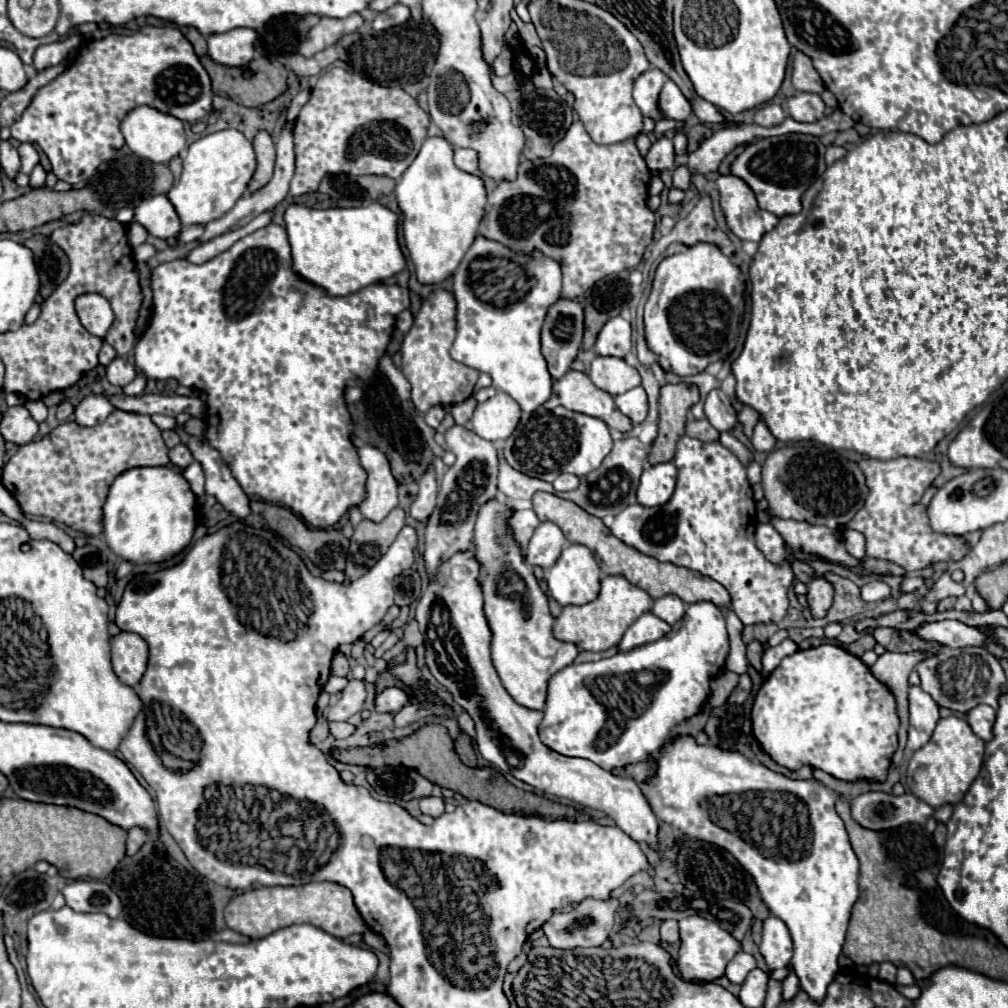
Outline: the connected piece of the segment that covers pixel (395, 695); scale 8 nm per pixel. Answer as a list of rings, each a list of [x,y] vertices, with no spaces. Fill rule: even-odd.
[[[394,686],[394,688],[382,690],[374,698],[374,708],[376,708],[376,712],[390,712],[390,714],[394,714],[394,712],[398,712],[406,704],[406,700],[408,700],[406,692]]]

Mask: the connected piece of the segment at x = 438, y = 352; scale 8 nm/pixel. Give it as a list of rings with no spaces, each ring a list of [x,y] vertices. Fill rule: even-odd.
[[[434,290],[420,306],[410,332],[402,342],[402,374],[412,384],[412,402],[420,414],[440,404],[464,402],[478,380],[478,370],[452,360],[450,346],[456,338],[456,300],[448,290]]]

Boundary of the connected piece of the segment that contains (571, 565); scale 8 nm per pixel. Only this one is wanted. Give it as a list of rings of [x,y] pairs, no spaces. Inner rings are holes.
[[[568,544],[558,562],[546,570],[550,596],[562,604],[588,604],[600,592],[600,566],[586,546]]]

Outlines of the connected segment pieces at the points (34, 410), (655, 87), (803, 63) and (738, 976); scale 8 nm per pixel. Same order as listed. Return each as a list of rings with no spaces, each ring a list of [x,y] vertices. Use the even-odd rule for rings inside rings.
[[[26,400],[24,406],[28,408],[28,412],[32,414],[32,418],[36,422],[44,422],[46,420],[46,406],[42,400]]]
[[[658,68],[648,70],[634,82],[634,102],[640,108],[642,116],[648,116],[652,120],[664,118],[658,108],[658,94],[666,82],[666,74]]]
[[[796,52],[792,60],[792,84],[798,92],[820,94],[824,90],[824,84],[812,66],[812,60],[802,52]]]
[[[738,952],[738,954],[730,960],[730,964],[726,966],[726,978],[728,978],[730,982],[734,982],[734,984],[742,984],[744,978],[748,976],[748,972],[750,972],[752,968],[756,968],[754,956],[750,956],[750,954],[746,954],[746,952]]]

